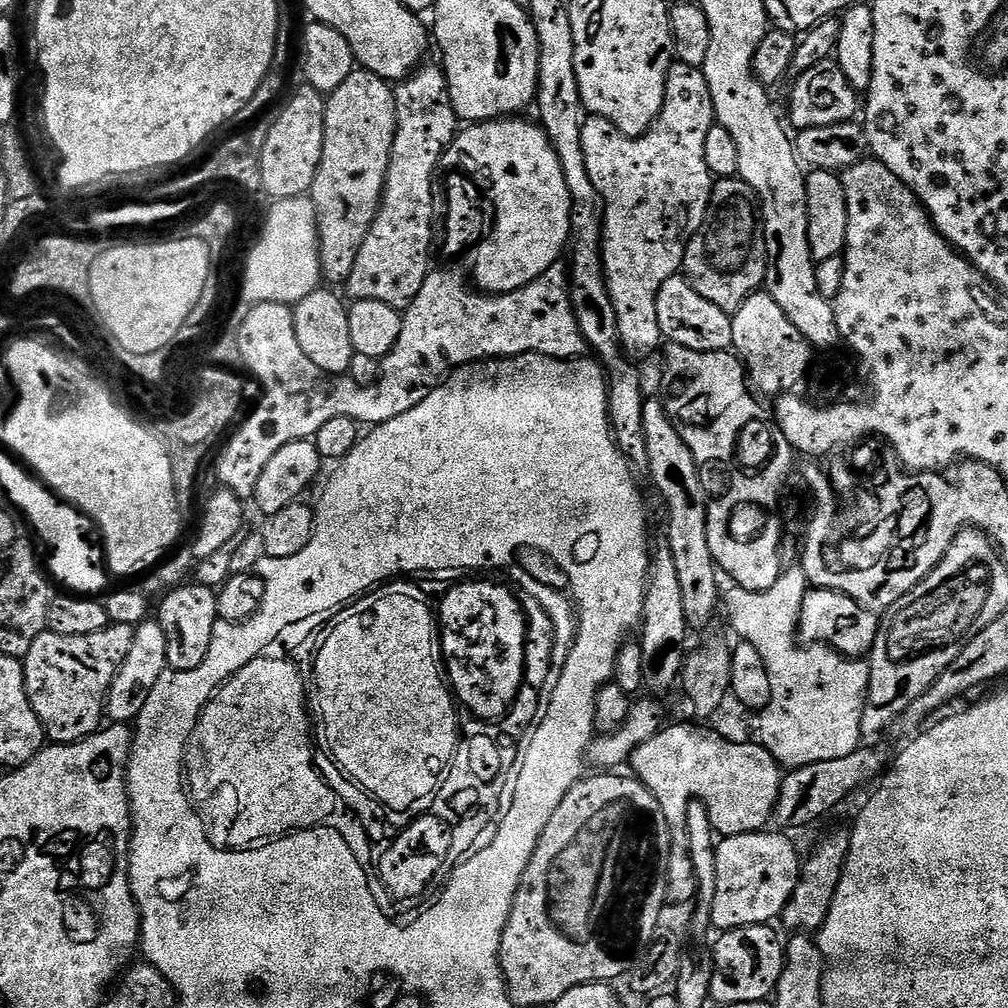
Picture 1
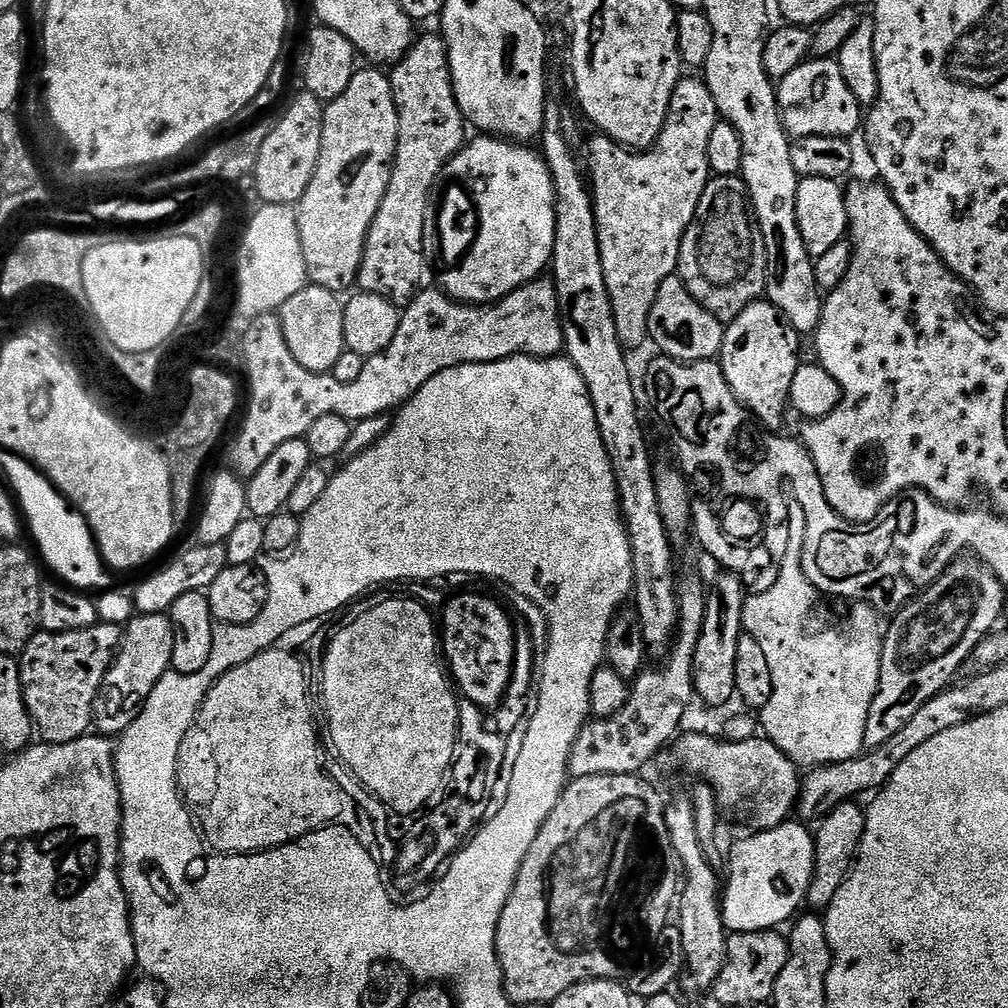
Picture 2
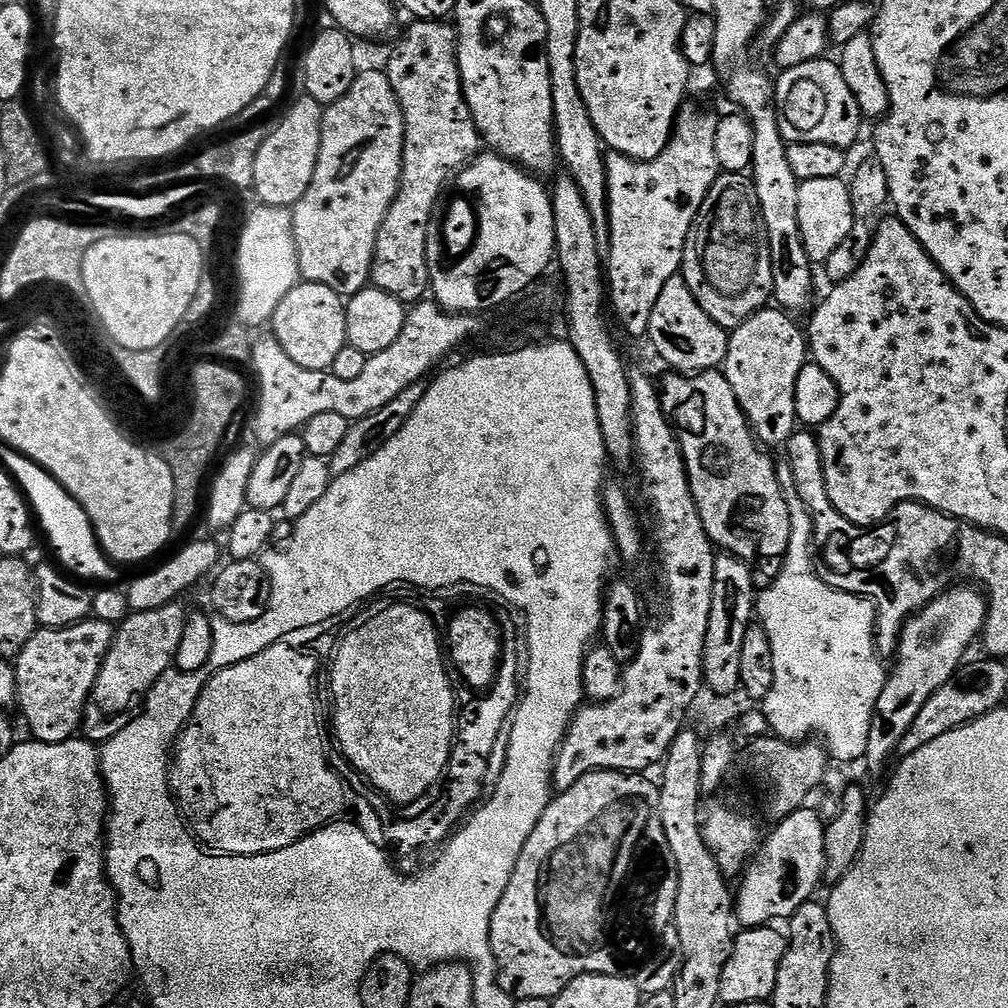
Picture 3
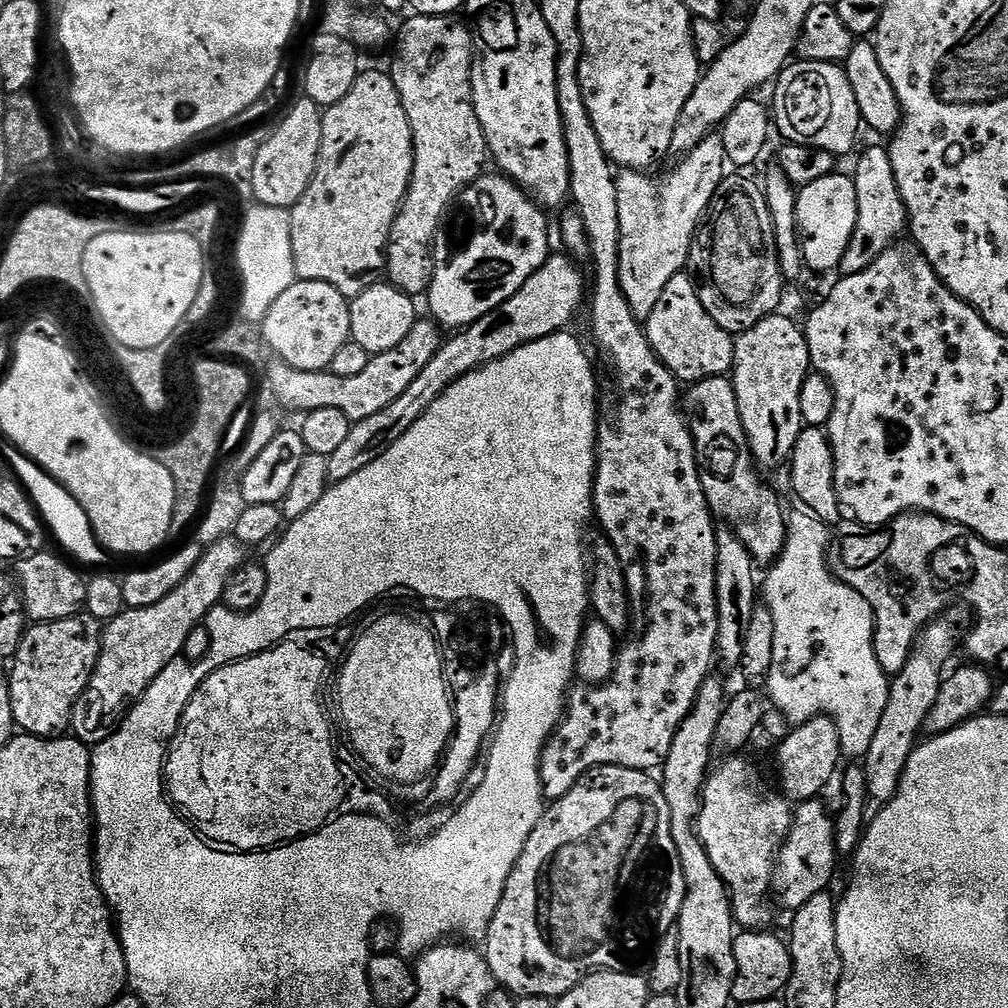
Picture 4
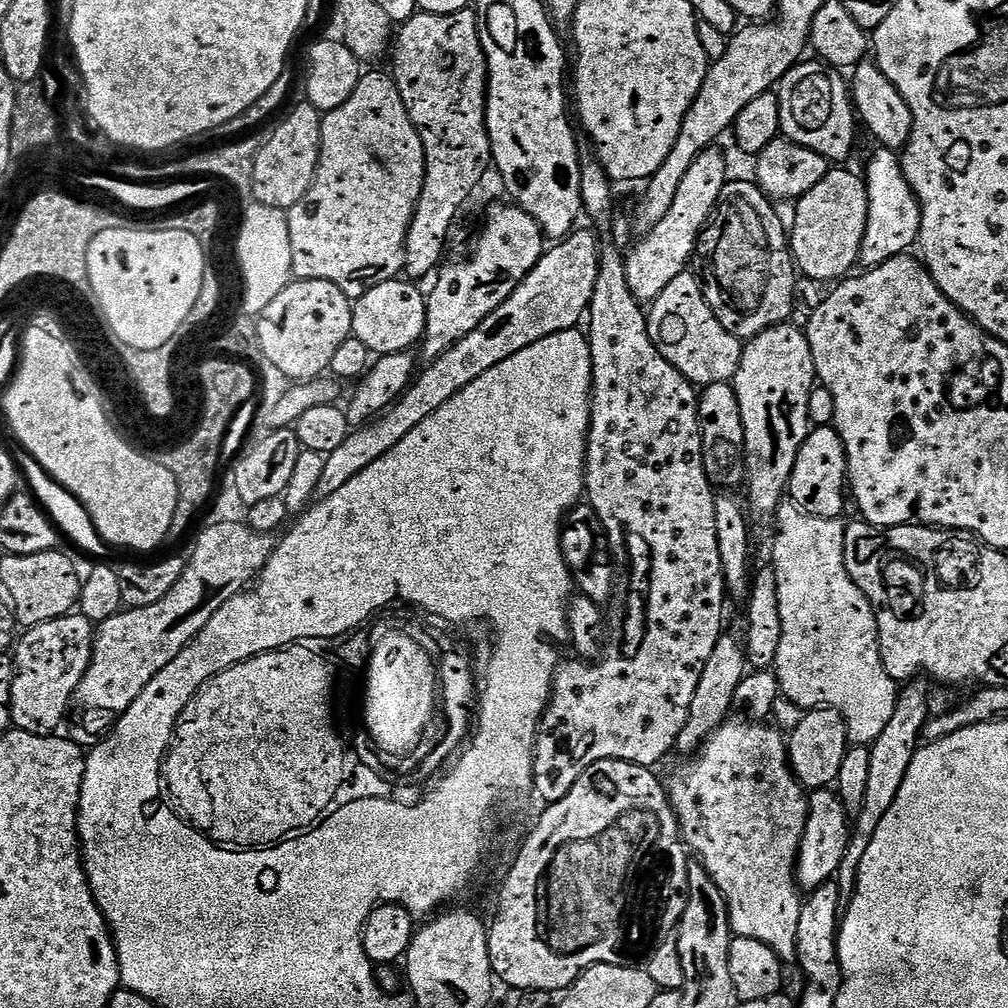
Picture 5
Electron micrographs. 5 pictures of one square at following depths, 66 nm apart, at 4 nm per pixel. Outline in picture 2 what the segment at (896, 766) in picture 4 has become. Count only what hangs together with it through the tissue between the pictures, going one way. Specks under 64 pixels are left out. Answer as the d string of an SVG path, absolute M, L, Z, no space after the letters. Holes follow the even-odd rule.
M968 554L963 558L955 560L947 570L941 574L938 579L930 585L929 588L923 589L914 599L908 601L899 612L891 617L892 625L887 628L882 636L882 647L880 649L880 681L878 682L878 690L874 702L870 706L870 718L866 718L866 734L864 735L864 743L869 749L882 746L882 742L890 742L890 738L894 738L894 734L898 734L898 730L902 730L906 726L906 722L910 722L910 718L914 718L914 714L918 714L918 710L922 710L922 706L926 702L930 702L930 698L934 698L938 693L943 692L945 688L953 683L954 677L952 675L957 671L958 673L963 669L964 659L967 658L971 652L976 649L978 642L982 642L985 636L989 635L997 627L996 624L1000 620L1000 615L1004 612L1004 596L1006 590L1000 584L1000 579L992 567L983 560L977 558L975 555Z

